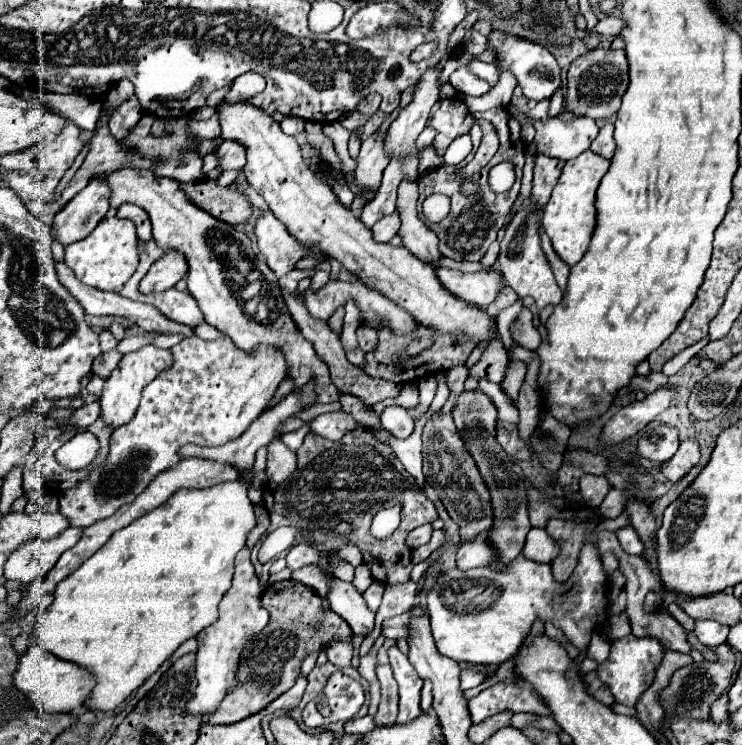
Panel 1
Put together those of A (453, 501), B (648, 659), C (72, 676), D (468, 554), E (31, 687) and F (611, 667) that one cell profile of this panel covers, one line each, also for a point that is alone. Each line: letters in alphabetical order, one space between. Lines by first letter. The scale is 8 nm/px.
A
B F
C E
D

